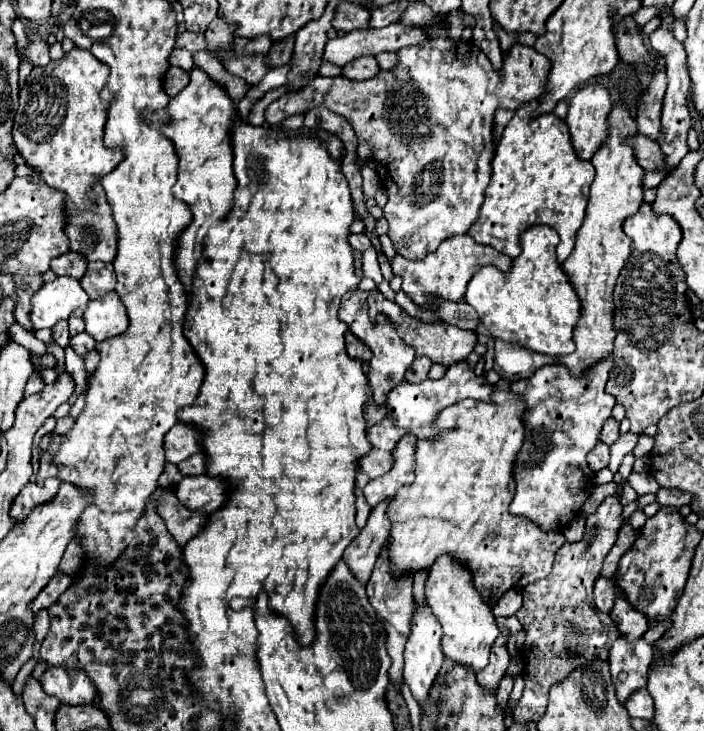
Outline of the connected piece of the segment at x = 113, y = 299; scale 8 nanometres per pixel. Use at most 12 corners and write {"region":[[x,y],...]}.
{"region":[[113,290],[85,308],[97,342],[123,334],[129,316]]}

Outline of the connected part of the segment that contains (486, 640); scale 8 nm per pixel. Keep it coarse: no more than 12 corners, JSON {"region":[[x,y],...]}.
{"region":[[453,556],[429,570],[425,598],[443,654],[479,672],[501,630],[473,574]]}

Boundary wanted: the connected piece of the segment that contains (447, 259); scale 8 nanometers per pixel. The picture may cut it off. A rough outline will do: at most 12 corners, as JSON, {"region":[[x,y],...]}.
{"region":[[451,236],[423,260],[397,254],[393,274],[421,308],[459,302],[471,276],[513,260],[473,236]]}

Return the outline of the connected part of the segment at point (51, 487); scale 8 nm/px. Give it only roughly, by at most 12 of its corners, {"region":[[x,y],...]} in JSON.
{"region":[[61,480],[29,482],[13,500],[11,516],[21,520],[35,506],[53,500]]}

